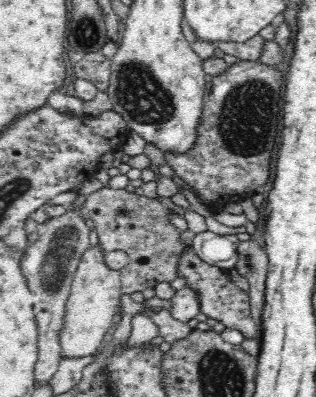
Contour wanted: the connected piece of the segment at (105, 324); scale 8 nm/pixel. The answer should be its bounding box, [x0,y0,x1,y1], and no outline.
[59,244,121,359]

